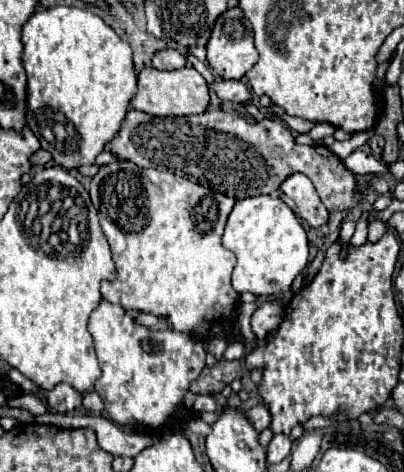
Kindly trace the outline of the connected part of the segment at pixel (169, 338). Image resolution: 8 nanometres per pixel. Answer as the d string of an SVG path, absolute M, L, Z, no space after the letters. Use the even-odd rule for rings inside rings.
M106 299L92 311L88 331L94 339L98 363L102 369L94 391L104 401L108 417L120 425L148 425L160 427L176 411L188 385L200 375L204 367L204 345L192 335L180 331L152 331L126 313L122 305Z

